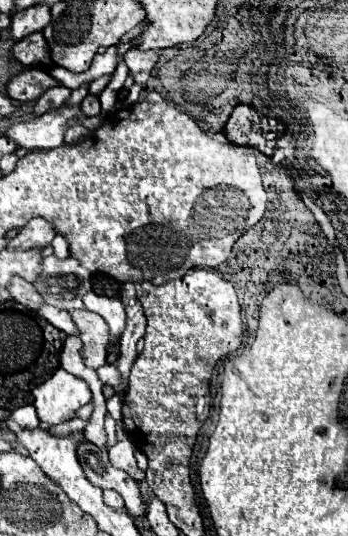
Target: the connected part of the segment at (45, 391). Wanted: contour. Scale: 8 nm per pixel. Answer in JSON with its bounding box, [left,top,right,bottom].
[33,367,91,423]

